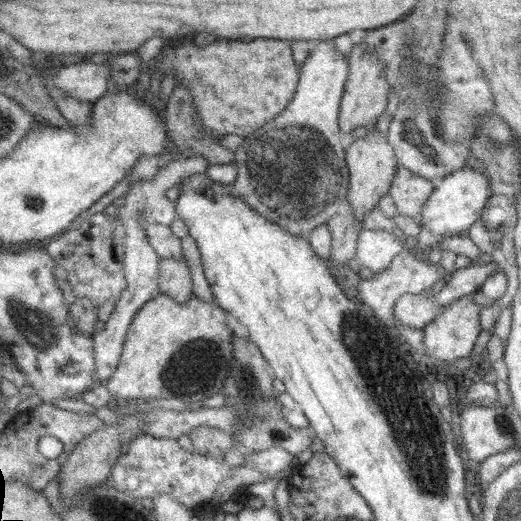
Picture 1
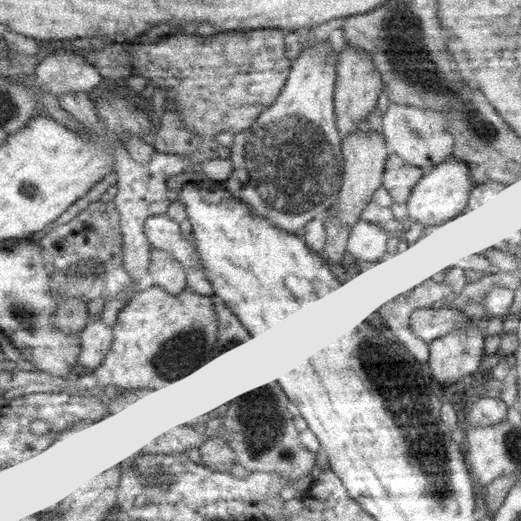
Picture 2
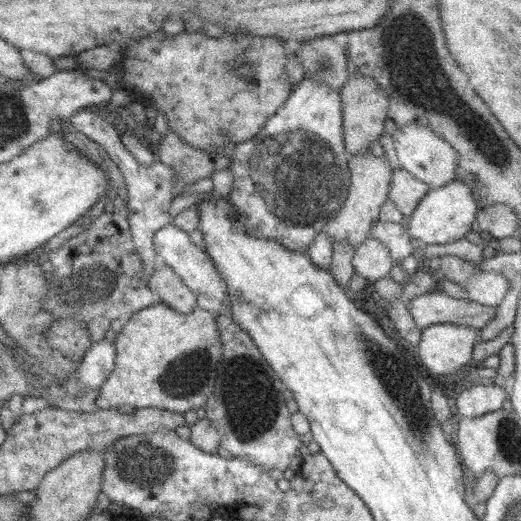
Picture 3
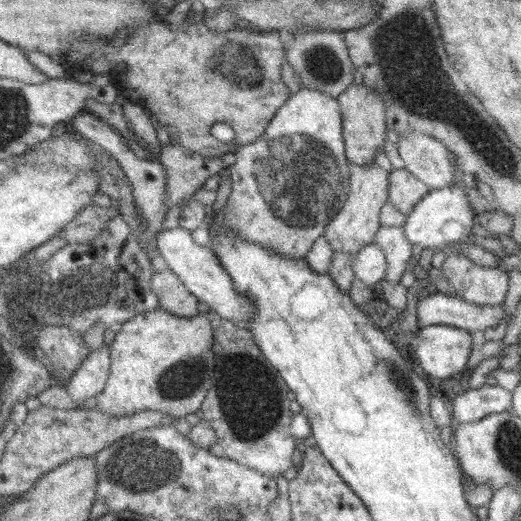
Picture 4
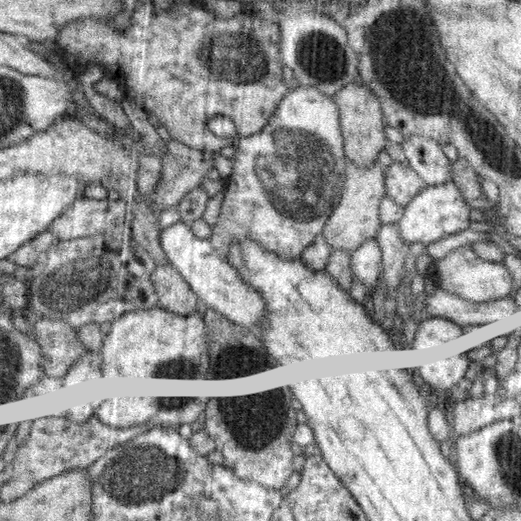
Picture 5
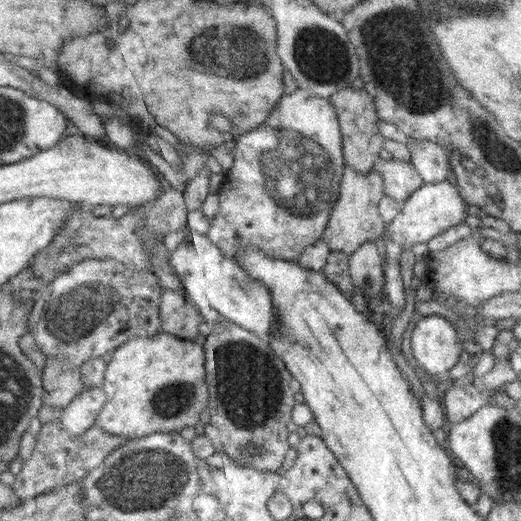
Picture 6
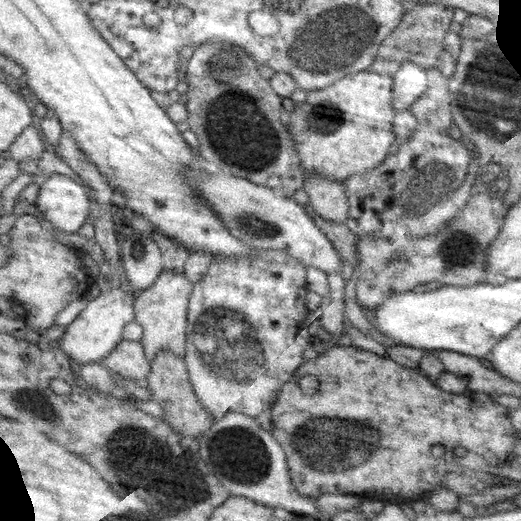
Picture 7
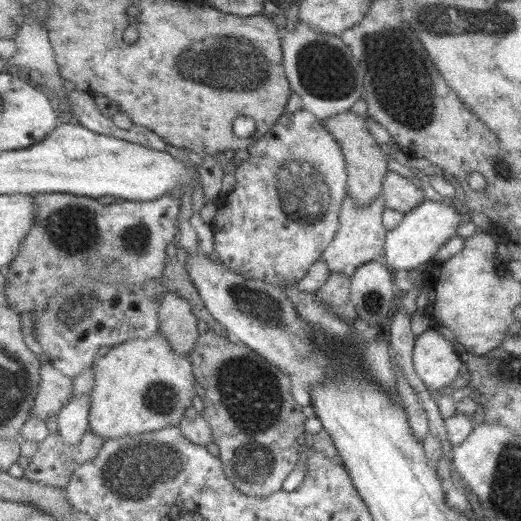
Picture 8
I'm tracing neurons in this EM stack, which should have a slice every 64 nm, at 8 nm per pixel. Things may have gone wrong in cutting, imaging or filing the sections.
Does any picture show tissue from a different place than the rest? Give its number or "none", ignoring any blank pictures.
none

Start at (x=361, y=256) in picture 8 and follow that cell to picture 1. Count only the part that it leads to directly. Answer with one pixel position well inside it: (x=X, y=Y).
(x=373, y=164)

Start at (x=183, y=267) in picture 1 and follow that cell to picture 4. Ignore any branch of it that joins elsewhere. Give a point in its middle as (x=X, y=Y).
(x=175, y=297)

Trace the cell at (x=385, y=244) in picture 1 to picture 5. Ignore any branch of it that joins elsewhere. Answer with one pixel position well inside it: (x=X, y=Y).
(x=366, y=262)

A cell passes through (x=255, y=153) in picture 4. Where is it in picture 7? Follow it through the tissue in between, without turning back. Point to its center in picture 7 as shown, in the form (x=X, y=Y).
(x=239, y=335)

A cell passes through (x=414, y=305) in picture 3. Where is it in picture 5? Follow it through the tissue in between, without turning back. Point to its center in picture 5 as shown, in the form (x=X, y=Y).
(x=439, y=303)

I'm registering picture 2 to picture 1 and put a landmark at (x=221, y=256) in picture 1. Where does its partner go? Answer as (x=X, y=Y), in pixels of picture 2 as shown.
(x=214, y=244)

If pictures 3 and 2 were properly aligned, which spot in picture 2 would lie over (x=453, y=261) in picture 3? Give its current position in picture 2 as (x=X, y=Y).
(x=460, y=275)

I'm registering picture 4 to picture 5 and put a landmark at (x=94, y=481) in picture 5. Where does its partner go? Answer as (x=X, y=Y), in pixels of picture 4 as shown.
(x=93, y=475)

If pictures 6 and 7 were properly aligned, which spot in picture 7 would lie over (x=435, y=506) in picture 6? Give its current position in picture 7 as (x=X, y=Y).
(x=32, y=46)

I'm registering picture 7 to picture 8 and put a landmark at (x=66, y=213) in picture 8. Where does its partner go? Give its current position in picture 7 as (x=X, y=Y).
(x=467, y=266)

